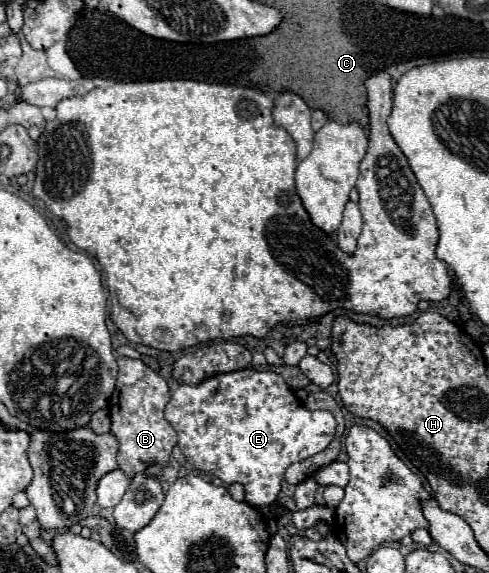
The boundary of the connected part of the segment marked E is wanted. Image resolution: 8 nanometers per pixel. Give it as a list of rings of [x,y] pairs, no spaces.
[[[257,369],[219,373],[199,385],[179,385],[165,407],[165,417],[177,431],[181,453],[223,483],[241,483],[253,507],[275,503],[285,469],[323,451],[335,435],[329,411],[309,411],[281,375]]]

